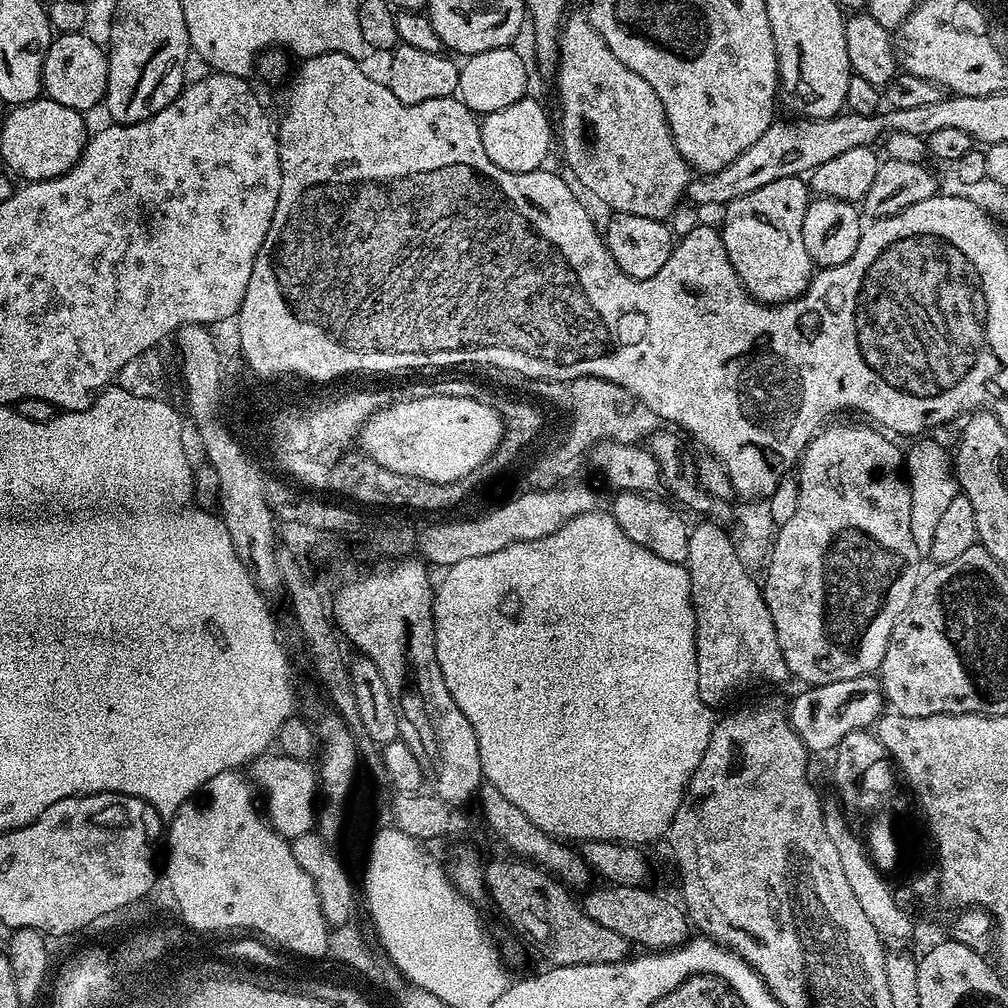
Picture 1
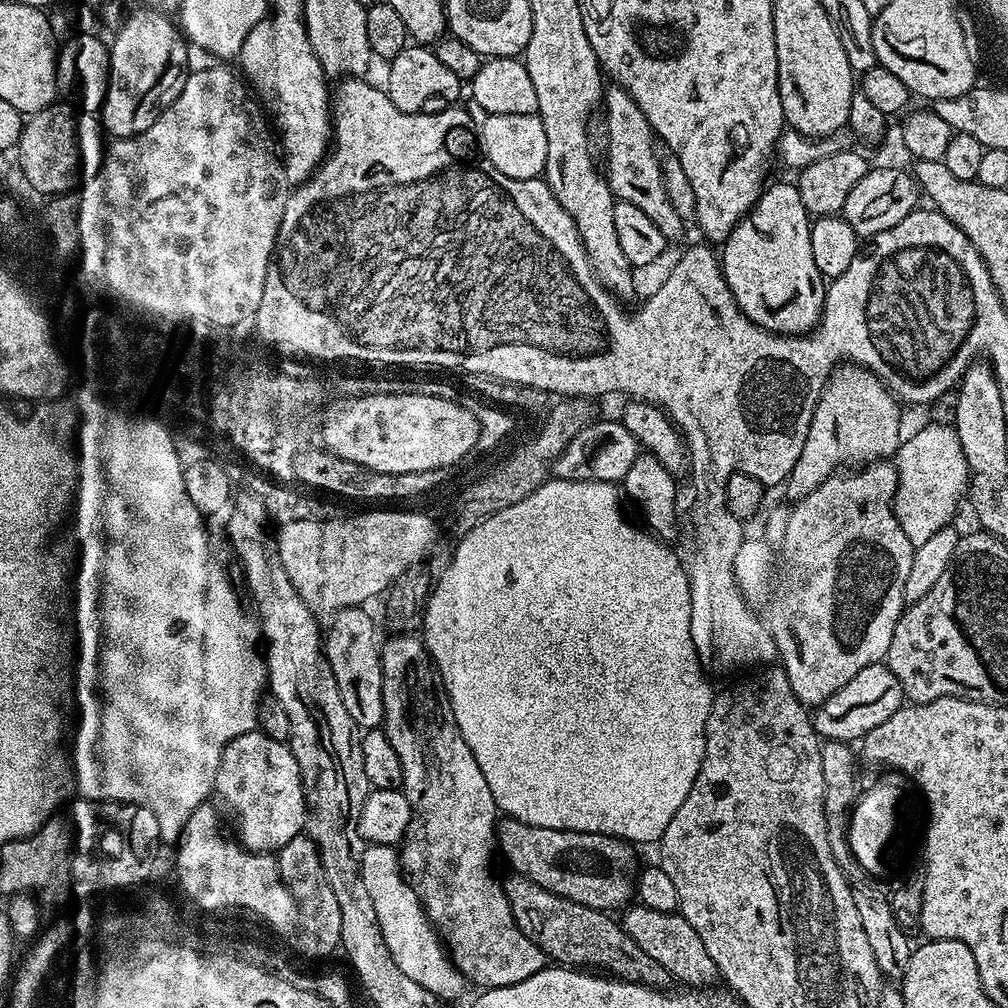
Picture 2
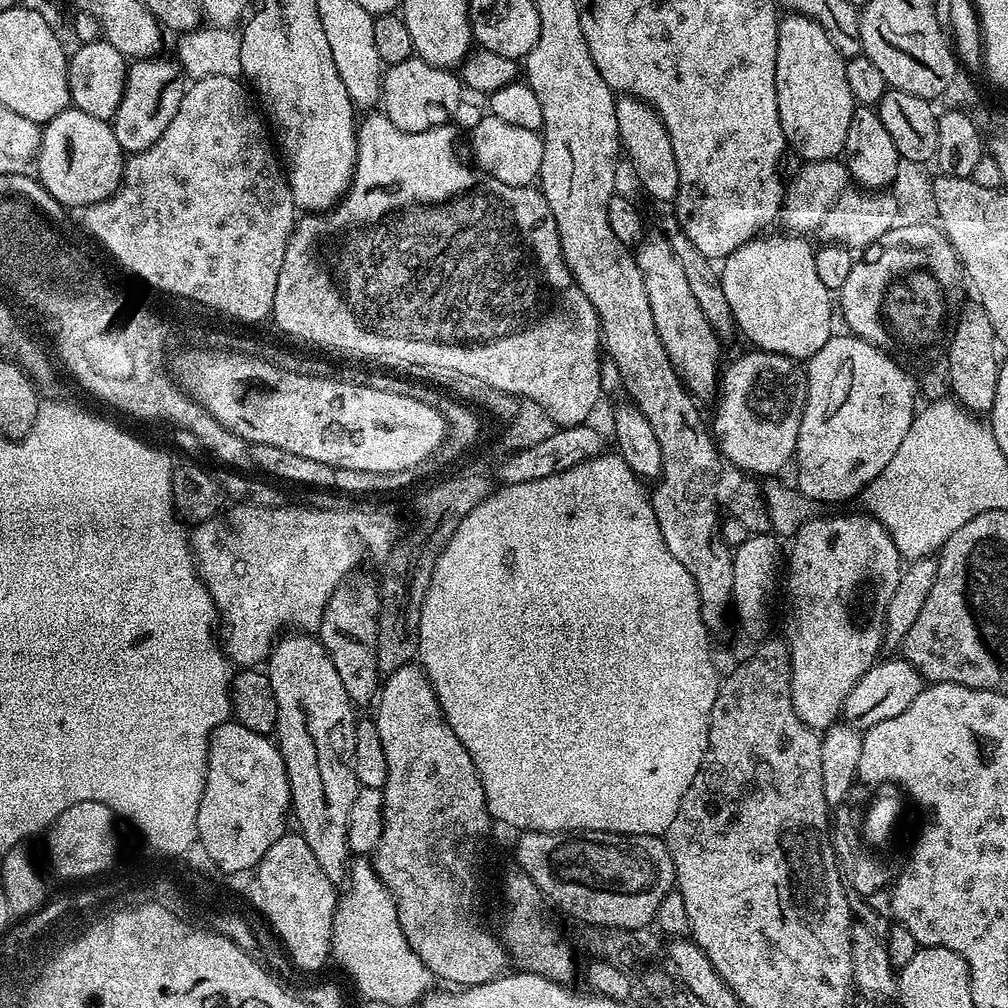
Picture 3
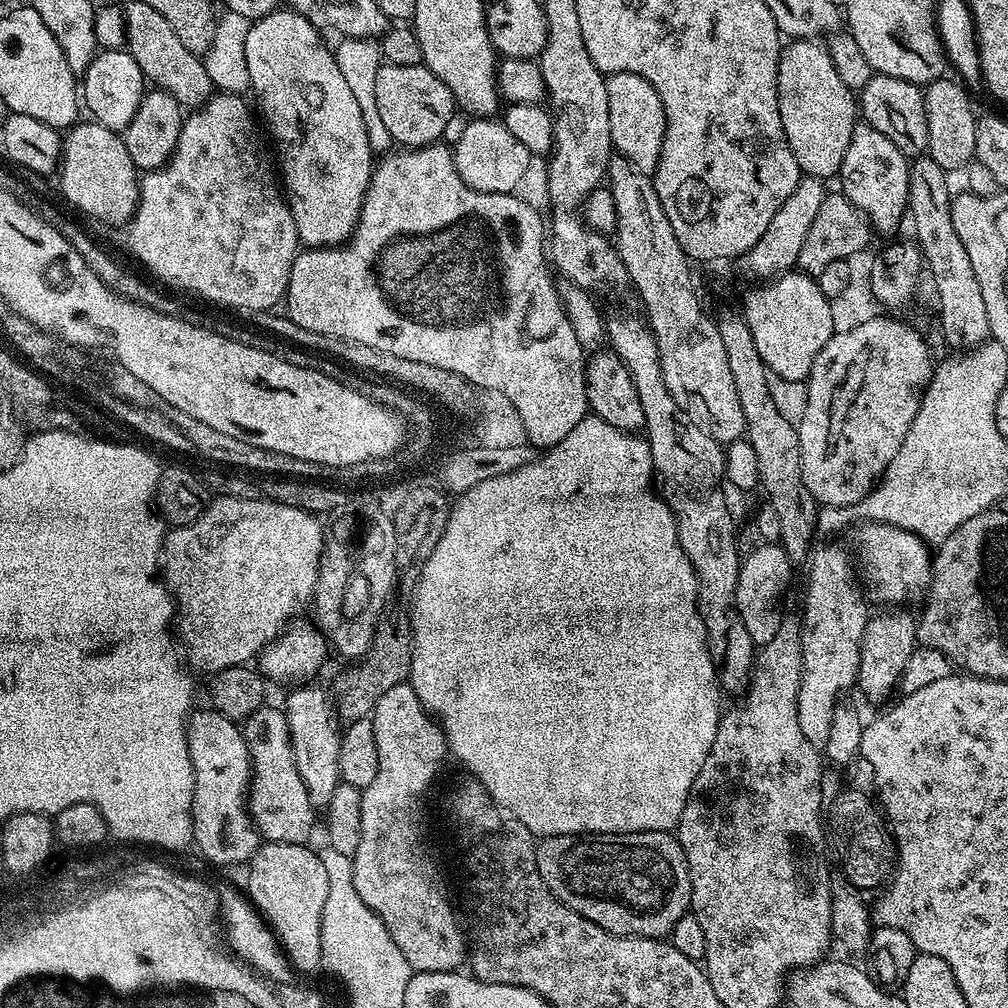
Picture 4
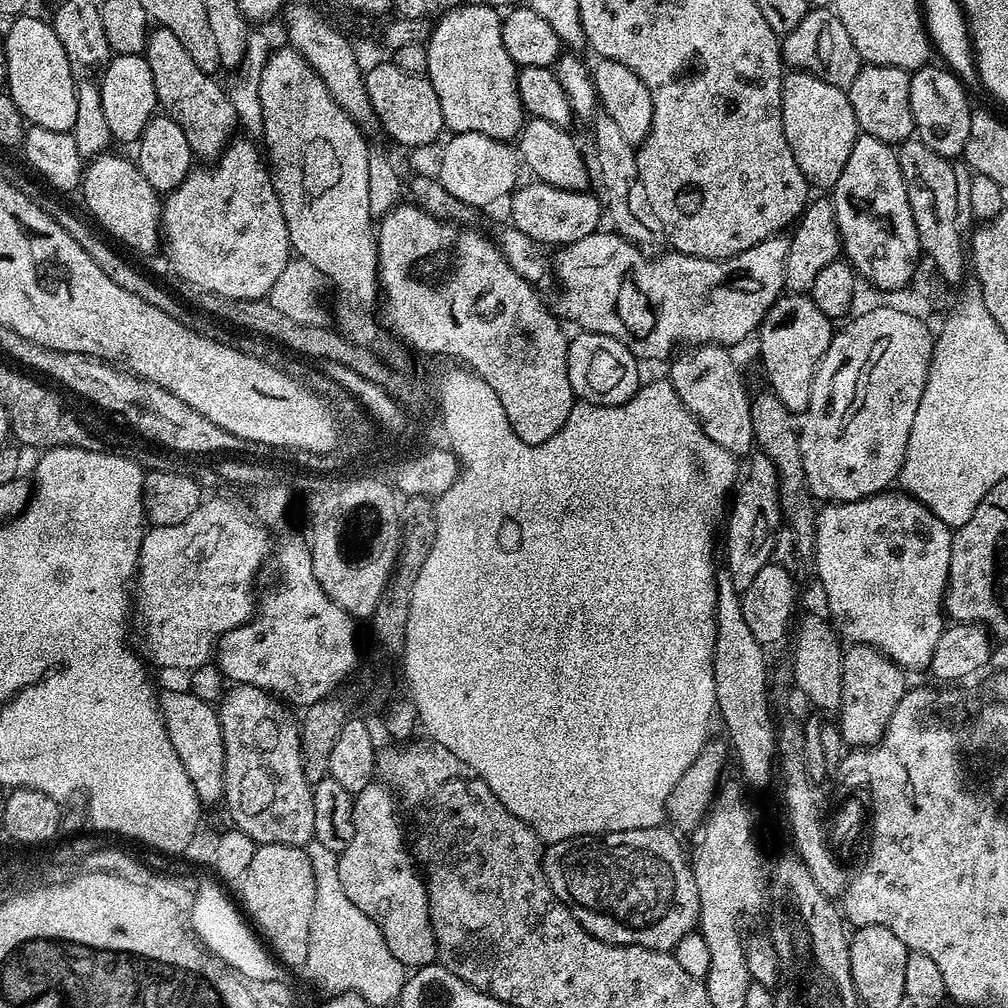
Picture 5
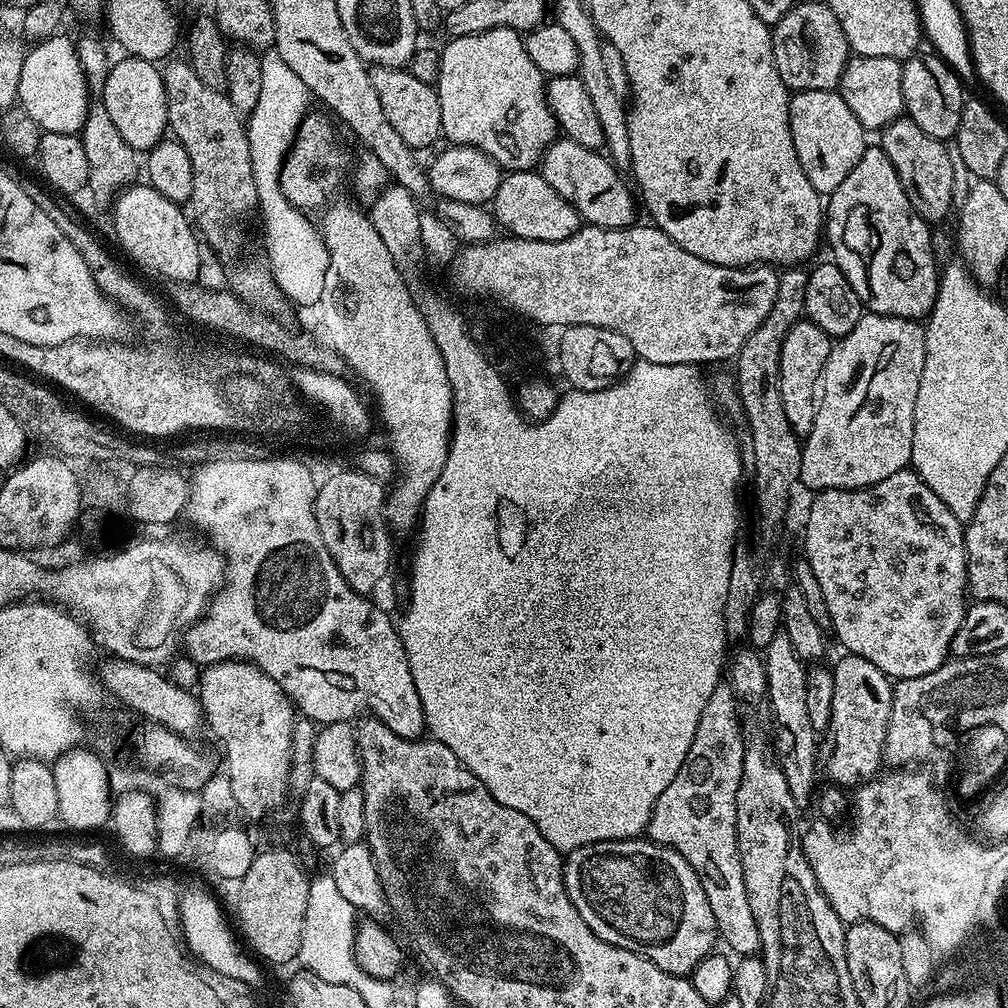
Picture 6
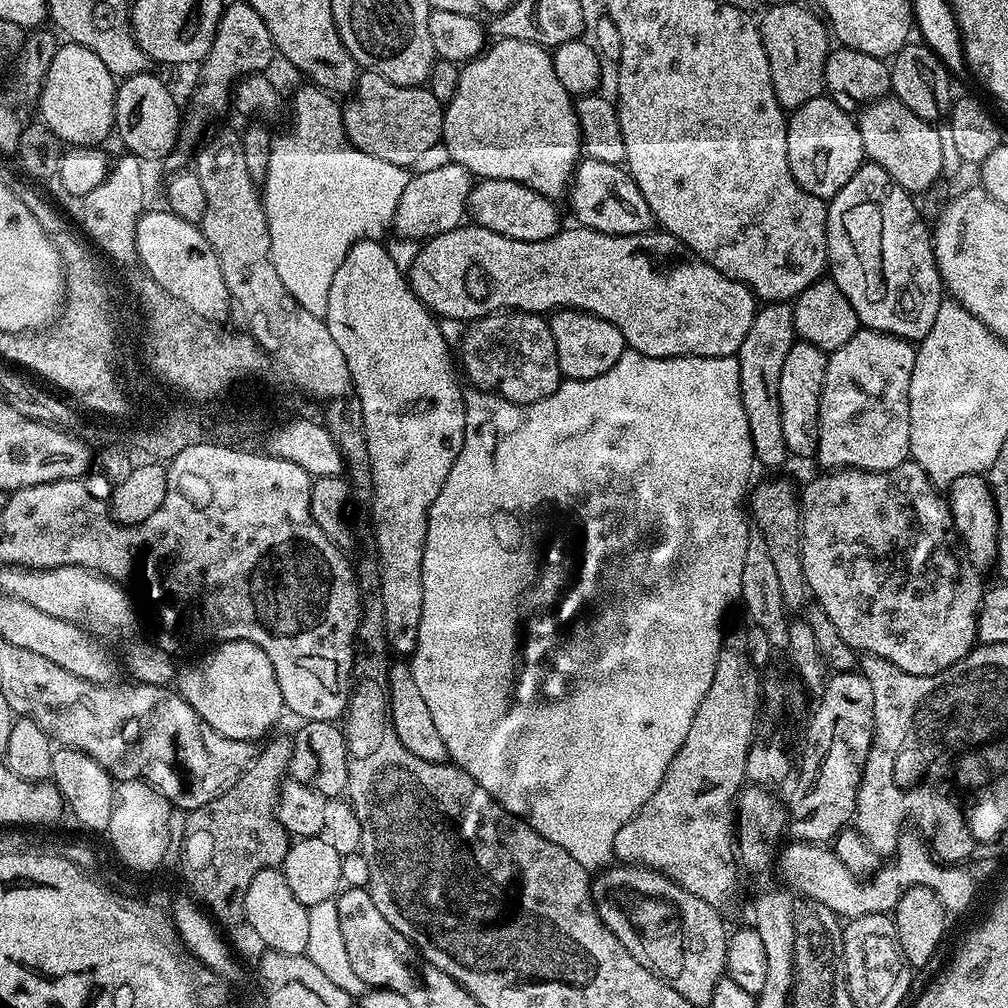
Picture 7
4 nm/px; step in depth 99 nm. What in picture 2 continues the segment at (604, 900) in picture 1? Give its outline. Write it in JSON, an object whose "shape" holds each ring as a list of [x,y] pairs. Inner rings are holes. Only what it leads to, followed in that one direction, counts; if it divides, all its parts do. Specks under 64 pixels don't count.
{"shape":[[[639,902],[623,909],[623,929],[634,940],[636,946],[654,958],[659,965],[664,966],[671,974],[673,981],[681,982],[684,986],[703,988],[717,983],[720,971],[714,966],[714,958],[706,950],[702,938],[694,931],[694,926],[686,922],[686,918],[679,911],[663,912],[662,910],[650,910],[645,904]]]}

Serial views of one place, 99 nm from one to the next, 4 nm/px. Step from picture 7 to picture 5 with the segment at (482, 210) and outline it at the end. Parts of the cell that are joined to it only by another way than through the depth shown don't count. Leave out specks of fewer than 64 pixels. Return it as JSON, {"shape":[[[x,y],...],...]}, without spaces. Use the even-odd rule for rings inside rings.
{"shape":[[[521,183],[511,193],[512,216],[510,216],[510,222],[518,230],[522,230],[522,234],[535,240],[537,244],[541,246],[573,244],[578,242],[578,238],[586,238],[586,234],[594,234],[601,227],[602,200],[599,195],[591,196],[591,191],[588,190],[571,192],[549,184],[531,183]]]}

